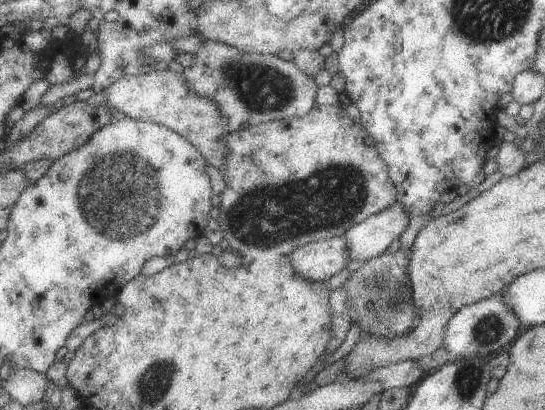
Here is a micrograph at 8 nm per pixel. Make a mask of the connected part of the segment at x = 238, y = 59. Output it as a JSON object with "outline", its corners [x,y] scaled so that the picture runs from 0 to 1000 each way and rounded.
{"outline":[[[380,98],[363,129],[354,132],[358,156],[338,166],[345,207],[361,232],[391,241],[406,278],[417,293],[417,317],[440,320],[461,305],[514,295],[534,285],[561,280],[578,256],[580,224],[585,217],[576,188],[560,180],[538,149],[519,149],[508,134],[442,127],[437,117]]]}

